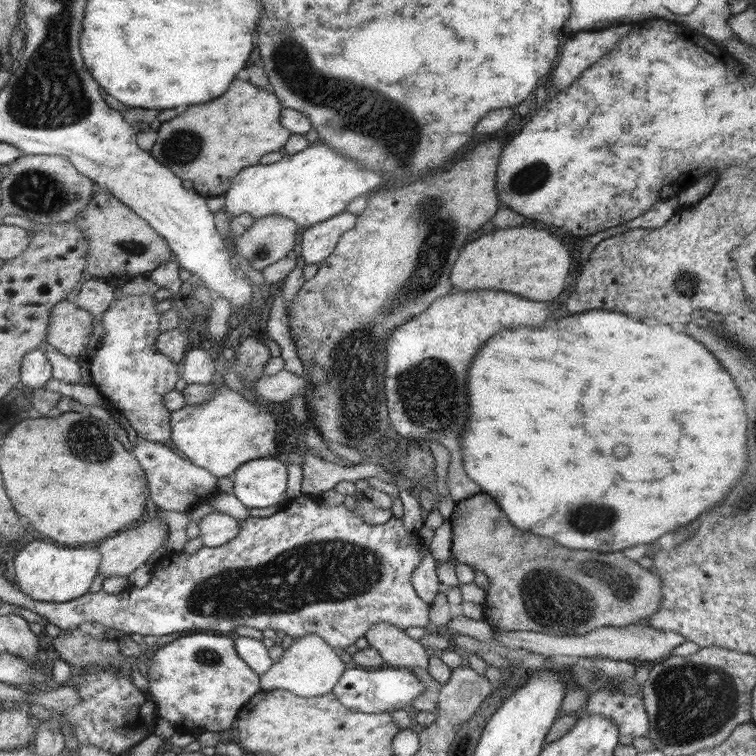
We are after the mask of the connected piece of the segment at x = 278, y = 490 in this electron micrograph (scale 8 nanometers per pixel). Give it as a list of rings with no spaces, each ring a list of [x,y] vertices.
[[[278,458],[251,460],[234,473],[234,496],[249,510],[273,507],[286,492],[286,478],[286,466]]]

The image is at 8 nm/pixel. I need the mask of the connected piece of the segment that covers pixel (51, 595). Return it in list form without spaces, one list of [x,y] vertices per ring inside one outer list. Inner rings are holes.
[[[34,542],[16,558],[17,584],[34,600],[64,603],[88,594],[88,590],[99,574],[99,550],[84,547],[58,546],[58,543]]]

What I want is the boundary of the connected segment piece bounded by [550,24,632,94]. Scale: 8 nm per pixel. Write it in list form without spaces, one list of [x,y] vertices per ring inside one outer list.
[[[626,24],[626,26],[618,26],[618,28],[608,28],[608,30],[604,30],[604,32],[580,32],[574,33],[572,36],[566,36],[563,50],[560,51],[560,61],[559,64],[556,64],[556,68],[554,68],[554,72],[552,72],[552,86],[550,88],[556,88],[552,94],[556,94],[558,90],[564,90],[564,88],[568,88],[586,68],[590,68],[594,62],[598,62],[606,52],[610,52],[616,44],[618,44],[618,40],[622,40],[628,32],[630,32],[630,24]]]

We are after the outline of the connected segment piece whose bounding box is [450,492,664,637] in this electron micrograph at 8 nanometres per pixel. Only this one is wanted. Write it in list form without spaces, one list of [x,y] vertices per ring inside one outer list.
[[[478,492],[455,504],[452,526],[452,554],[457,563],[468,564],[482,572],[490,581],[483,604],[486,622],[494,630],[532,631],[552,636],[582,636],[602,627],[626,627],[642,623],[660,610],[663,602],[662,581],[656,573],[648,571],[637,562],[626,558],[622,552],[582,552],[568,550],[550,538],[540,538],[520,531],[508,521],[506,513],[486,492]]]

